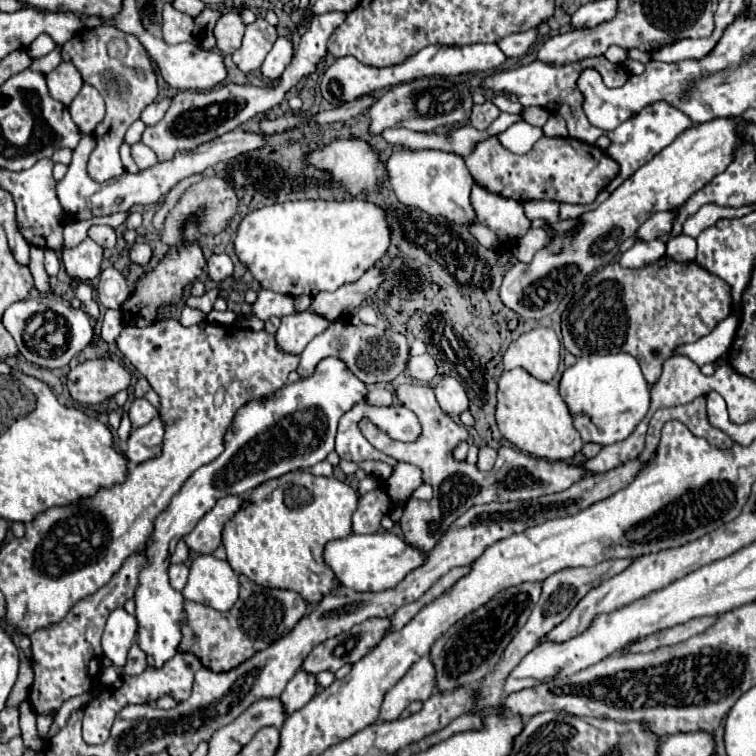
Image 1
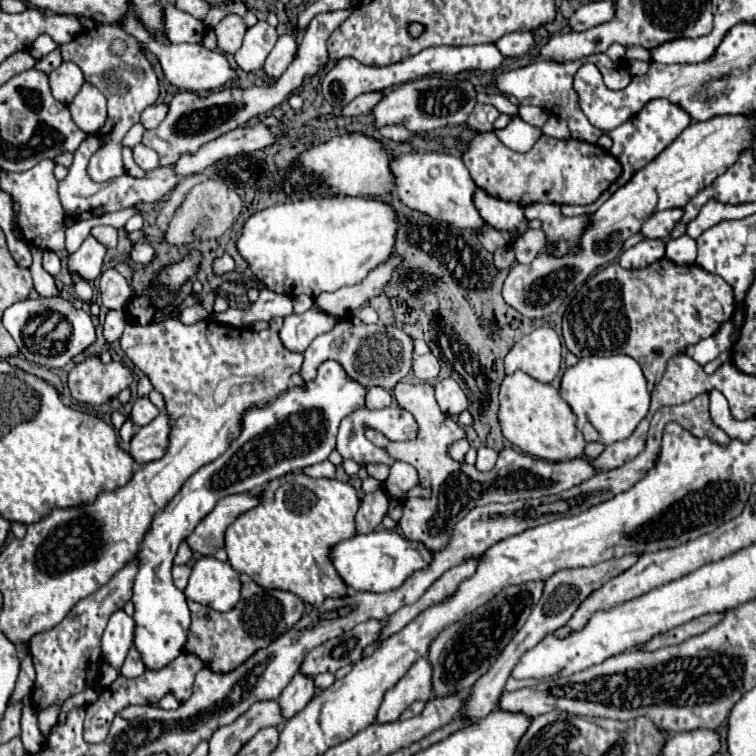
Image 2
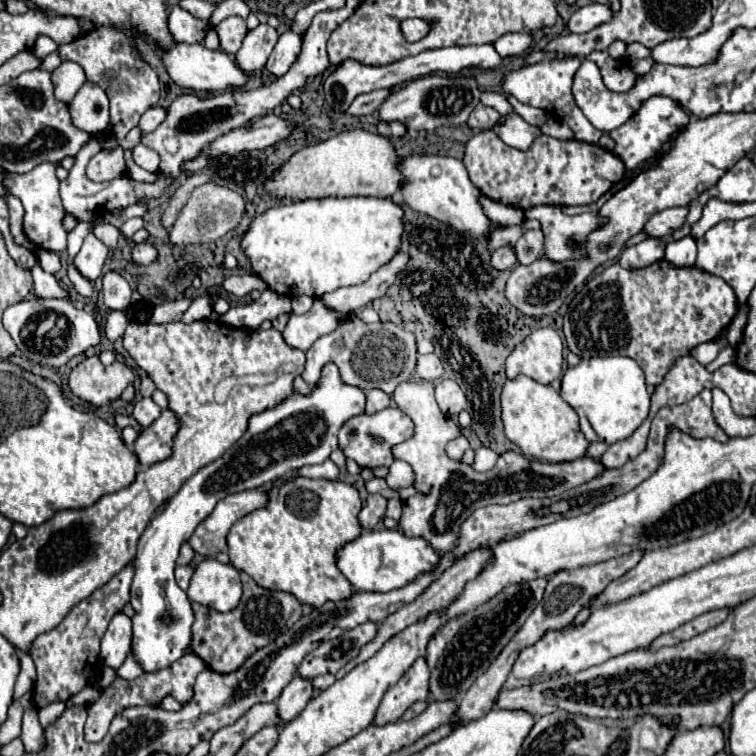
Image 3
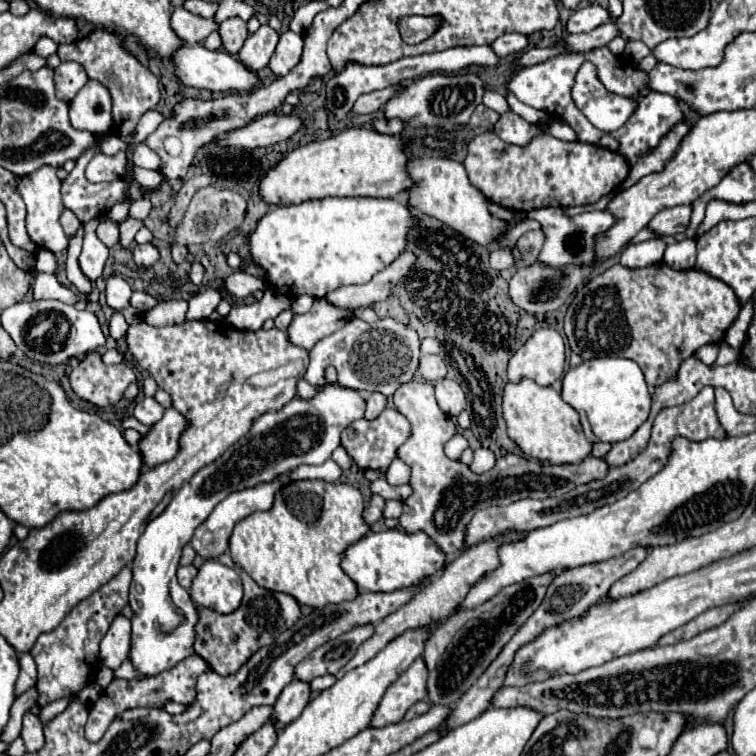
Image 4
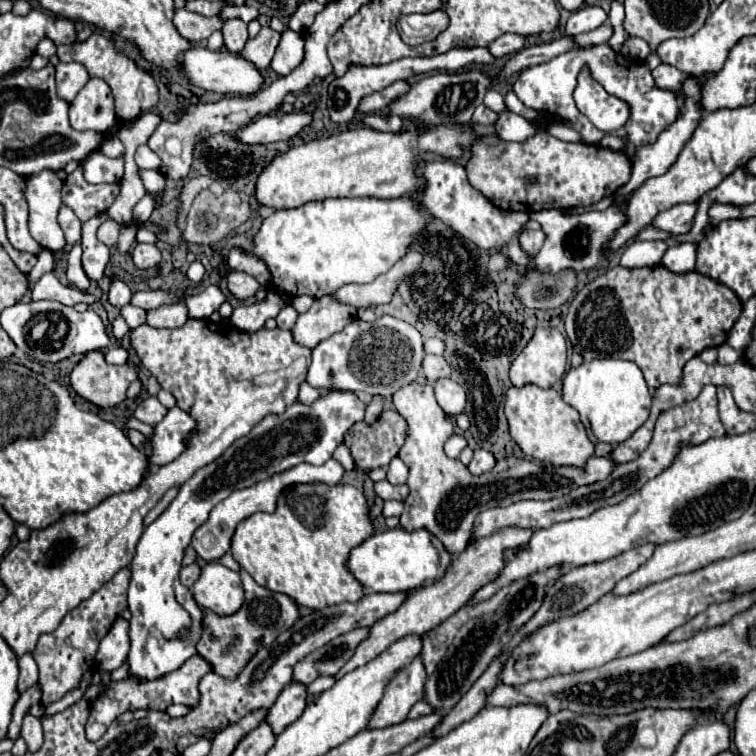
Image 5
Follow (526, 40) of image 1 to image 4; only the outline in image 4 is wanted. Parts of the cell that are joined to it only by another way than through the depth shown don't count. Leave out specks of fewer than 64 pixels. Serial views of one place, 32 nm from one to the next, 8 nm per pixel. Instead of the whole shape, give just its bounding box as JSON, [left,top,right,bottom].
[492,34,528,56]

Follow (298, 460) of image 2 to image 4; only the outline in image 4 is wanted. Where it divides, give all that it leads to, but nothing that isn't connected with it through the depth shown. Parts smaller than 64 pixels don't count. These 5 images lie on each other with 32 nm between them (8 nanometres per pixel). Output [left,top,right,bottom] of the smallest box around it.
[130,366,366,674]

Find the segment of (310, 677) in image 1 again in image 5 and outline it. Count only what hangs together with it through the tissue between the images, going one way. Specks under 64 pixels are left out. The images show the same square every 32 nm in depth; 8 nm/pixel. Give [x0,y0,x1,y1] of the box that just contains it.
[266,682,308,734]

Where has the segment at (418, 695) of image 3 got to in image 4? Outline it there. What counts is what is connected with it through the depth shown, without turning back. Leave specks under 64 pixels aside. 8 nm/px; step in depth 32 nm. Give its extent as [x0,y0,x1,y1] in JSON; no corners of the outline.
[372,658,428,728]

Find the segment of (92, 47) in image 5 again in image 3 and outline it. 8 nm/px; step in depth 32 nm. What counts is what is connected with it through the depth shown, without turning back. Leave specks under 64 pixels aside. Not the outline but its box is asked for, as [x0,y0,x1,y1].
[60,28,160,140]

